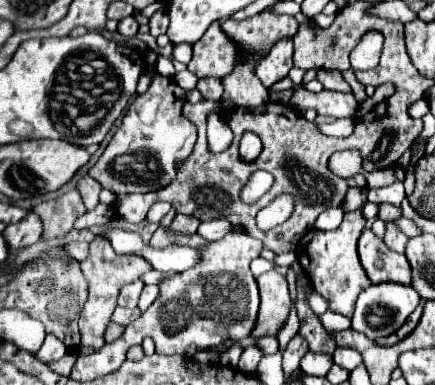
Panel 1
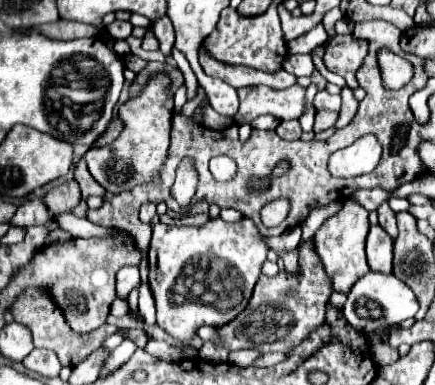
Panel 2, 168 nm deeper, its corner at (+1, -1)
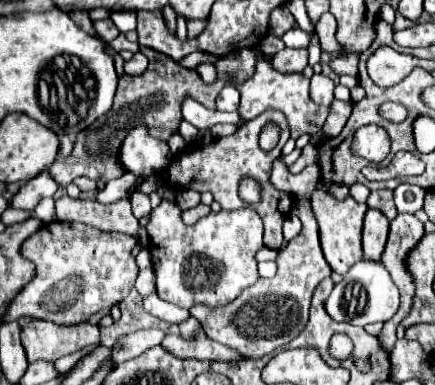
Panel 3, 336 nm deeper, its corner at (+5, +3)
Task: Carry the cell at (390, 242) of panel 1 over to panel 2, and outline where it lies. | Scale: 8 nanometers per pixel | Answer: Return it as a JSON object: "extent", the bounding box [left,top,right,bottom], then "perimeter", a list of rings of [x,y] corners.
{"extent":[378,202,398,238],"perimeter":[[[382,202],[380,206],[378,206],[378,222],[380,222],[380,226],[392,236],[392,238],[396,238],[398,236],[398,228],[396,228],[396,214],[392,212],[392,208],[388,206],[388,202]]]}

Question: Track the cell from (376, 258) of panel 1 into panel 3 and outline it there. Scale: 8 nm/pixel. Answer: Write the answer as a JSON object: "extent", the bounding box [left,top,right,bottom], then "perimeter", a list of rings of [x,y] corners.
{"extent":[362,210,388,262],"perimeter":[[[368,210],[366,218],[364,218],[364,234],[362,234],[362,248],[364,248],[364,256],[368,260],[380,262],[382,258],[382,250],[386,246],[386,238],[388,238],[388,220],[380,210]]]}

